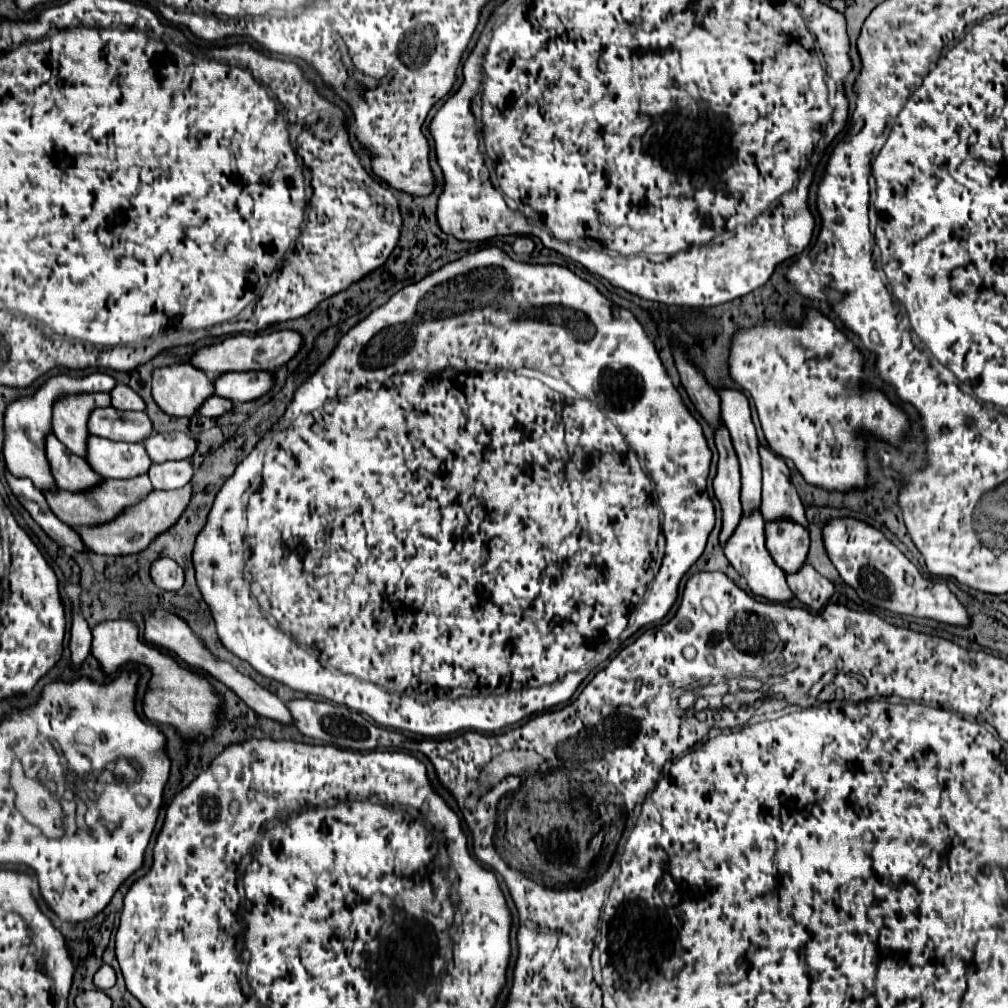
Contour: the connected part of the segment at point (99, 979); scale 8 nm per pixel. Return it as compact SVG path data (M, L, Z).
M103 964L99 968L99 972L95 974L95 986L101 990L109 990L109 988L113 988L113 984L115 984L115 970L113 970L113 966Z

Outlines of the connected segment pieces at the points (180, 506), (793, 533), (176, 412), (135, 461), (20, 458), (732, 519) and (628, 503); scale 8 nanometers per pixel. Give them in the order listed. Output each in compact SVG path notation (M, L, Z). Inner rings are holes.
M187 484L179 490L153 490L141 504L135 508L129 508L119 516L119 520L113 520L113 524L103 524L99 528L75 528L83 542L91 548L91 552L105 554L105 556L127 556L143 552L159 534L167 532L185 512L191 500L193 486Z
M785 520L775 524L765 524L765 542L775 564L787 572L795 574L803 568L809 554L809 532L797 524L787 524Z
M175 364L153 372L153 400L169 416L197 416L207 398L215 394L217 376L191 366Z
M91 436L87 462L101 476L115 480L127 480L147 474L153 464L143 444L111 442L99 436Z
M93 372L87 378L71 378L67 374L59 374L59 376L51 378L51 380L47 380L33 396L19 398L19 400L11 402L7 412L5 412L5 446L3 446L3 454L5 454L7 470L17 478L29 478L33 482L33 486L37 490L41 490L41 492L55 492L57 482L55 482L55 478L51 474L47 454L45 454L45 440L53 432L51 430L53 404L61 396L89 394L89 392L111 392L113 386L115 386L113 378L109 374L103 374L103 372Z
M719 428L719 432L715 432L715 444L719 450L719 466L717 476L713 480L713 488L723 510L723 528L719 532L719 544L723 548L743 516L739 500L741 480L739 480L739 460L731 444L729 432L725 428Z
M489 246L489 248L483 248L475 254L467 254L455 262L449 262L443 268L439 268L437 272L425 276L423 280L405 286L387 304L373 310L365 320L361 320L357 326L353 326L339 340L339 344L335 346L331 356L319 366L319 370L305 384L301 384L297 388L293 402L289 404L283 420L279 420L279 424L275 424L275 428L271 428L263 436L263 440L253 448L253 452L237 466L231 480L227 480L227 484L223 484L223 488L219 490L219 496L215 498L213 508L209 512L207 524L201 530L201 534L197 536L197 544L195 544L195 552L193 552L195 576L197 576L199 590L203 592L203 598L207 600L207 604L213 612L213 618L217 624L217 634L219 634L223 646L227 650L231 650L235 656L247 660L263 676L277 680L277 682L283 682L289 688L307 692L309 696L345 705L351 710L371 716L377 724L393 730L415 732L421 736L445 736L445 734L455 734L461 730L497 732L505 726L517 724L525 716L537 714L537 712L553 708L557 704L565 704L575 694L577 686L591 672L587 668L591 664L599 664L599 662L607 660L613 652L617 652L617 648L621 648L621 642L623 642L621 634L627 630L627 626L631 626L631 630L629 630L629 636L631 636L635 630L639 630L647 624L655 624L667 616L667 612L671 610L671 606L677 598L677 588L679 588L683 574L703 554L707 536L715 526L715 508L713 508L713 502L707 494L709 466L711 466L711 450L707 446L703 430L701 430L699 422L689 414L687 406L683 404L679 392L675 390L671 378L667 376L667 372L665 372L665 368L657 356L653 342L647 338L643 326L635 320L635 316L629 310L613 306L603 294L597 292L595 286L581 280L579 276L575 276L565 266L515 262L503 250ZM553 354L559 354L563 358L561 364L557 365L553 362ZM559 382L567 382L577 392L579 398L575 400L575 398L565 398L565 396L558 394L557 385ZM661 510L663 510L663 536L667 536L667 552L659 564L657 562L657 538L661 532L661 520L659 520Z

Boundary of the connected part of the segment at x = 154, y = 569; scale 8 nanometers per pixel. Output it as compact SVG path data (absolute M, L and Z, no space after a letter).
M163 558L155 560L155 564L151 566L151 578L163 590L179 590L185 582L185 572L175 560Z

